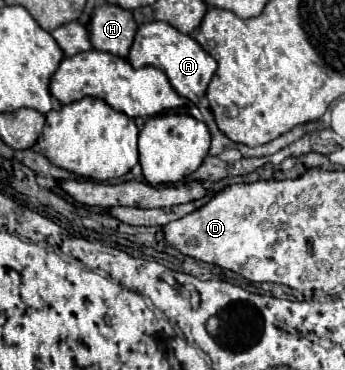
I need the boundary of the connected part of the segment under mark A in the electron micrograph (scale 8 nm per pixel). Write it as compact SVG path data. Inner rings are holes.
M150 22L138 28L134 44L128 54L128 62L134 68L154 66L154 68L164 70L174 90L180 96L188 98L190 102L198 102L206 94L206 88L216 72L216 60L208 52L204 52L204 48L194 38L178 32L174 26L166 22Z

